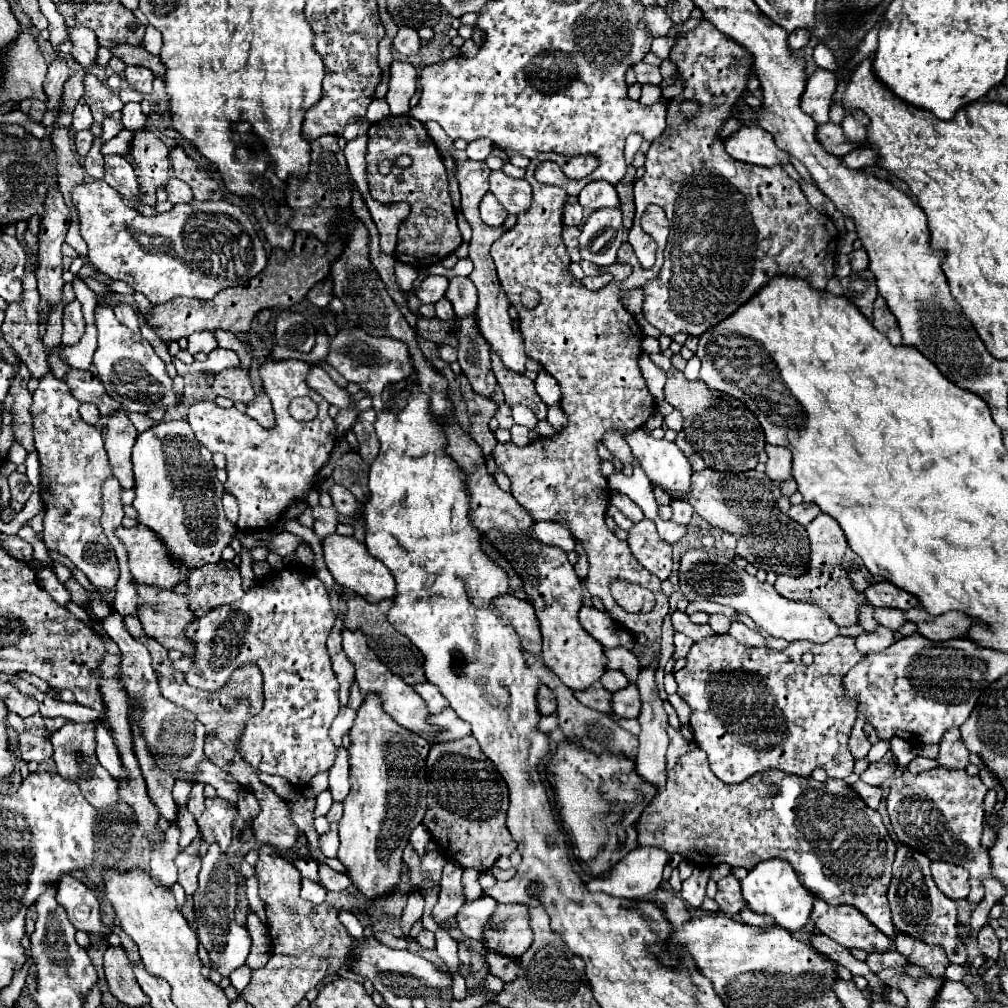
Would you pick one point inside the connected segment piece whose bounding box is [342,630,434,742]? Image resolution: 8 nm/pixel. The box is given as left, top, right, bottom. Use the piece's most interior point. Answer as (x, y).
(399, 700)

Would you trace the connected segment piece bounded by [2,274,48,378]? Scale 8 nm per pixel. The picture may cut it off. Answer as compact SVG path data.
M24 274L22 276L22 296L18 302L8 304L6 318L2 324L2 336L18 358L28 366L34 378L40 378L42 374L48 372L46 364L46 354L44 354L44 344L38 338L38 312L36 306L40 302L40 294L36 290L36 278L34 274Z

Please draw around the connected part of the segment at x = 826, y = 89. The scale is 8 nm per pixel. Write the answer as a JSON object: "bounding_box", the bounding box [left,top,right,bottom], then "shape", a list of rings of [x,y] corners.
{"bounding_box":[802,68,838,124],"shape":[[[818,68],[806,84],[806,92],[802,96],[802,110],[810,114],[818,124],[828,122],[828,110],[832,106],[832,96],[836,92],[838,78],[830,70]]]}

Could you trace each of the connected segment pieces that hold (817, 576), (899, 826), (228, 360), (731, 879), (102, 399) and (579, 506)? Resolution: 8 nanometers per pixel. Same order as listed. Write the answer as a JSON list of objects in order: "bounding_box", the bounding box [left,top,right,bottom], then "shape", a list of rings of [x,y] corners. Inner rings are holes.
[{"bounding_box":[774,514,866,626],"shape":[[[818,514],[808,526],[806,532],[810,536],[810,568],[806,572],[806,576],[802,578],[792,578],[792,576],[778,576],[774,588],[778,590],[778,594],[782,594],[784,598],[796,600],[796,602],[808,602],[814,604],[818,608],[824,608],[830,618],[834,618],[834,622],[838,626],[852,626],[858,624],[858,608],[862,604],[866,604],[864,594],[858,594],[852,586],[850,586],[850,578],[848,574],[842,570],[842,556],[844,550],[848,548],[846,544],[846,536],[842,534],[842,528],[838,526],[838,522],[834,518],[830,518],[828,514]]]},{"bounding_box":[886,768,990,904],"shape":[[[934,768],[920,774],[904,772],[902,778],[892,782],[886,796],[886,808],[898,842],[922,852],[930,860],[964,866],[970,872],[972,884],[966,900],[974,904],[978,904],[984,894],[982,876],[990,876],[988,850],[980,846],[986,792],[988,788],[980,776],[970,776],[966,770],[956,768]]]},{"bounding_box":[172,347,240,375],"shape":[[[220,347],[210,352],[207,360],[202,363],[195,360],[192,364],[185,365],[175,356],[172,356],[172,362],[179,375],[185,375],[194,371],[206,372],[207,370],[218,373],[225,368],[236,367],[240,364],[239,357],[234,351],[222,349]]]},{"bounding_box":[714,876,746,916],"shape":[[[726,876],[718,882],[718,894],[714,898],[720,906],[720,910],[726,916],[736,916],[740,914],[740,910],[746,906],[746,900],[742,898],[742,890],[740,890],[740,880],[736,876]]]},{"bounding_box":[62,370,118,414],"shape":[[[68,370],[66,376],[62,378],[70,388],[76,400],[80,402],[92,402],[98,406],[100,414],[110,414],[112,410],[118,410],[118,402],[114,402],[114,398],[110,398],[102,386],[102,382],[98,382],[98,378],[94,376],[94,372],[84,372],[84,370]]]},{"bounding_box":[490,154,668,640],"shape":[[[538,154],[526,168],[526,180],[530,182],[534,194],[532,206],[518,216],[518,224],[514,228],[510,228],[498,242],[494,242],[490,254],[496,264],[498,280],[508,294],[508,300],[518,310],[520,334],[526,344],[526,354],[538,360],[562,388],[560,406],[568,414],[568,426],[554,438],[538,438],[524,447],[518,447],[512,442],[498,442],[494,448],[494,460],[496,466],[508,474],[512,482],[512,496],[522,506],[526,506],[536,522],[562,522],[572,530],[574,538],[582,542],[590,564],[590,578],[586,580],[586,588],[592,596],[602,600],[606,612],[610,612],[610,616],[622,622],[630,632],[644,634],[648,640],[658,640],[662,620],[668,614],[668,596],[662,594],[660,580],[644,570],[644,566],[638,564],[638,560],[632,556],[628,542],[618,540],[604,524],[604,512],[610,498],[606,490],[608,482],[600,476],[596,444],[602,440],[604,432],[634,432],[654,414],[656,402],[650,396],[638,368],[638,356],[642,354],[642,330],[634,316],[624,308],[622,292],[642,288],[650,278],[656,278],[660,266],[654,264],[652,268],[644,270],[634,256],[632,246],[622,244],[618,250],[618,260],[632,264],[632,276],[620,284],[612,282],[598,292],[586,290],[584,284],[572,276],[570,256],[562,242],[562,206],[566,204],[568,194],[560,186],[546,186],[534,178],[536,166],[546,160],[558,164],[570,180],[588,176],[596,168],[594,158]],[[524,288],[534,288],[542,294],[542,300],[534,310],[524,308],[520,302]],[[614,578],[622,578],[652,590],[658,598],[654,610],[648,614],[628,614],[622,610],[614,602],[608,588]]]}]

